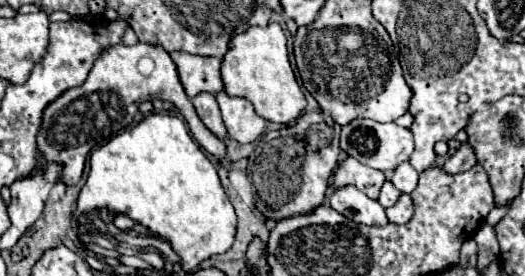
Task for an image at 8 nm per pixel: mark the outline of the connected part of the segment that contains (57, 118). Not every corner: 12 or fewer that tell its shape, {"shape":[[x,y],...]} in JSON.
{"shape":[[107,48],[83,86],[43,112],[43,160],[77,184],[89,152],[163,98],[227,168],[223,142],[199,120],[163,48]]}

